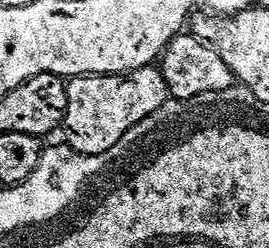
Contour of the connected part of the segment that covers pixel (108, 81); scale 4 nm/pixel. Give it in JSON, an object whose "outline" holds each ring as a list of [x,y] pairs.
{"outline":[[[156,67],[139,69],[133,73],[114,77],[74,77],[67,82],[67,87],[67,115],[64,127],[71,132],[68,141],[76,153],[86,154],[88,157],[108,153],[121,141],[126,130],[156,114],[170,99],[166,79]]]}

